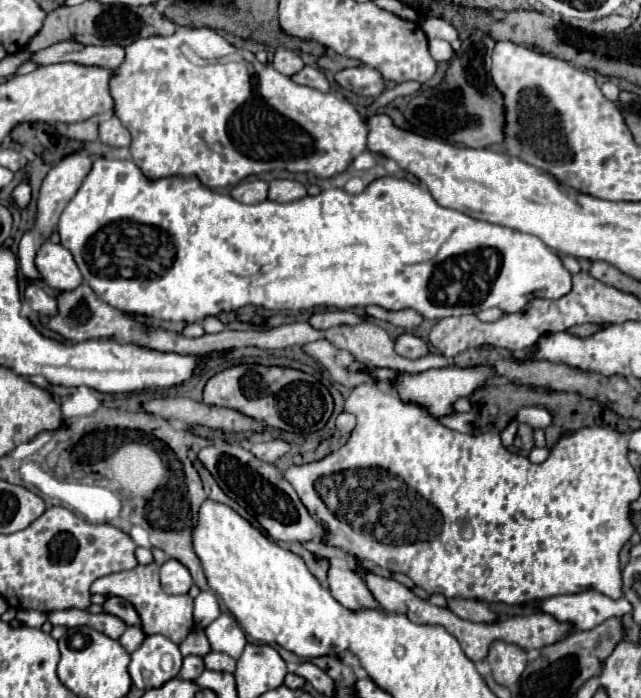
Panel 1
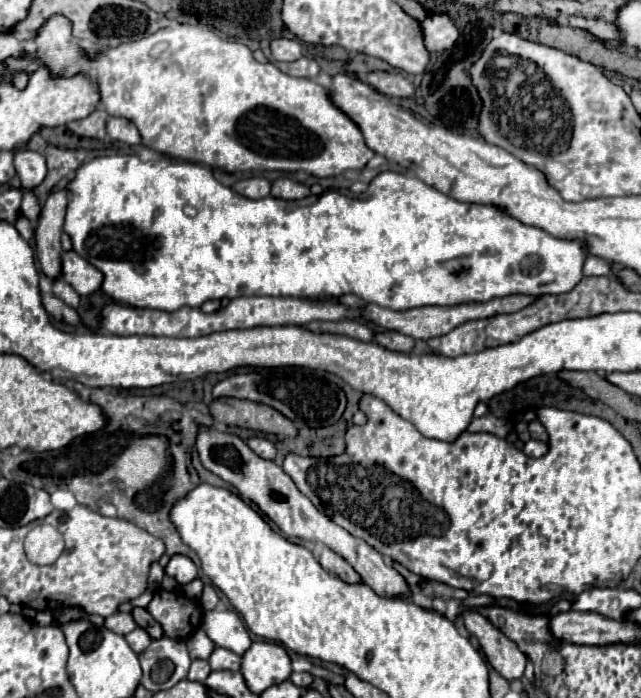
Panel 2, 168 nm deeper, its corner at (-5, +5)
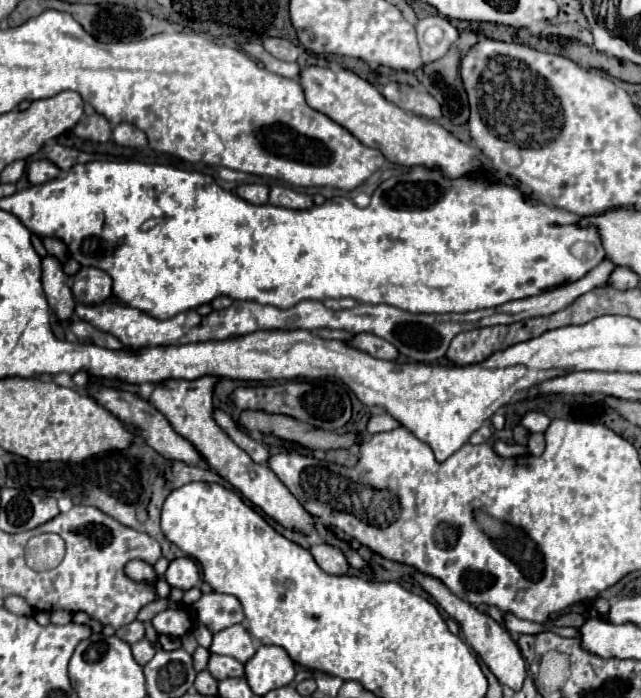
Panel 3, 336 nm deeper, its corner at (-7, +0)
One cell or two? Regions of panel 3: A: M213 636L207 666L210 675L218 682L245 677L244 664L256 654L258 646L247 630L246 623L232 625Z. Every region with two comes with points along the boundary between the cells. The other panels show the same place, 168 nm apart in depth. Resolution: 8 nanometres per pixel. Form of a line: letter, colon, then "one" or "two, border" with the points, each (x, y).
A: two, border (211, 653), (215, 652), (217, 654), (233, 656), (243, 664)

